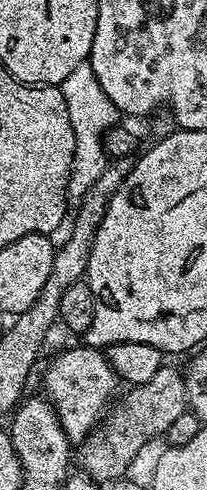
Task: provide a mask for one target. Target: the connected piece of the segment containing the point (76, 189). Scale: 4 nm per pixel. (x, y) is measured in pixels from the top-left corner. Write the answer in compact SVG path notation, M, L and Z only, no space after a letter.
M89 61L77 65L65 81L59 84L59 88L65 97L65 105L74 133L73 166L70 169L67 195L68 198L78 201L97 183L98 178L107 168L109 156L104 151L104 133L118 124L117 118L120 118L121 113L113 101L105 95Z

